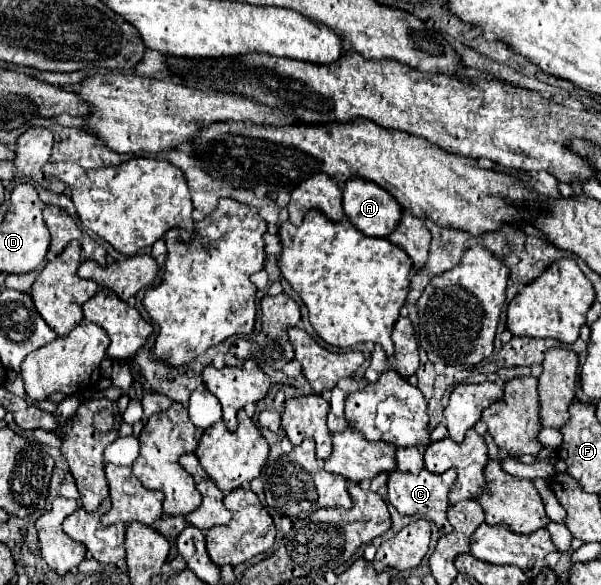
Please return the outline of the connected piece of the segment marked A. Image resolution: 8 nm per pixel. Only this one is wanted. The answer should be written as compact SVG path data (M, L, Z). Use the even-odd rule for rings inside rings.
M349 179L343 189L343 209L351 225L367 237L387 239L399 219L401 205L375 183L365 183L363 179Z

